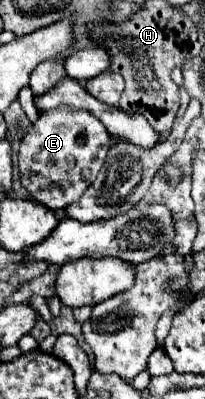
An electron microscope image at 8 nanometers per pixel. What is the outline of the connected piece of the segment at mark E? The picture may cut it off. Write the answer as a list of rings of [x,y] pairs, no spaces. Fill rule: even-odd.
[[[68,106],[42,112],[20,140],[20,182],[36,202],[50,210],[64,210],[72,202],[78,202],[84,190],[96,180],[108,146],[112,146],[112,136],[96,116],[84,110],[70,110]],[[26,170],[32,170],[32,174],[24,178]],[[82,170],[90,170],[90,180],[82,178]]]

